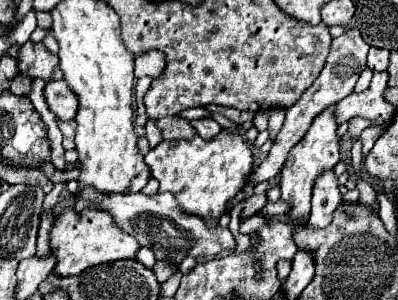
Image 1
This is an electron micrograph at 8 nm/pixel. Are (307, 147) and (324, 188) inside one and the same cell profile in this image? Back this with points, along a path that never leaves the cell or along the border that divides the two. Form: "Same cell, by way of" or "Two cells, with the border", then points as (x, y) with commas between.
Two cells, with the border (307, 225), (311, 212), (311, 201), (314, 184), (317, 182), (317, 179), (320, 176), (322, 176), (322, 174), (325, 174), (328, 170), (334, 169)

